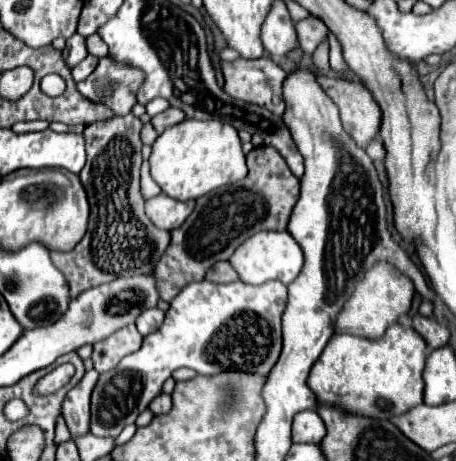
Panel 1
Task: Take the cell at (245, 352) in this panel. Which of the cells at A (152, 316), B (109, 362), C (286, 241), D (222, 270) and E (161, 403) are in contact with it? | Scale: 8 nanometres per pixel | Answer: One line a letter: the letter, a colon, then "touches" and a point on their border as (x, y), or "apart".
A: touches (158, 327)
B: touches (123, 357)
C: touches (262, 283)
D: touches (220, 282)
E: touches (153, 398)

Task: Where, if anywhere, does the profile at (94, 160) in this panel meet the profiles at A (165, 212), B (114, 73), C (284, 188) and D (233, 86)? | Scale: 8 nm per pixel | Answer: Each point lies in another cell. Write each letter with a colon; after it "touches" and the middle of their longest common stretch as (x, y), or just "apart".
A: touches (151, 220)
B: touches (123, 114)
C: touches (163, 252)
D: apart

